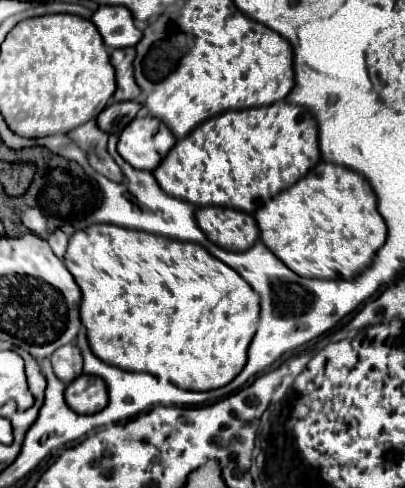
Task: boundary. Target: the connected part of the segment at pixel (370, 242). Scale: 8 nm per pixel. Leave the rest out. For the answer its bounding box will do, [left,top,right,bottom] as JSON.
[254,162,386,280]

